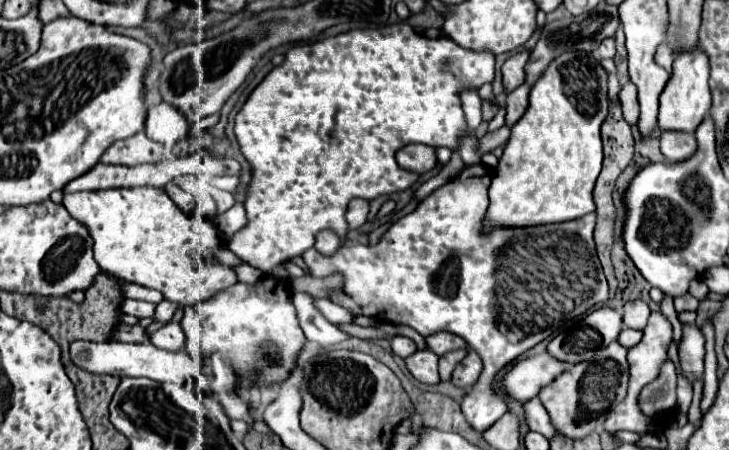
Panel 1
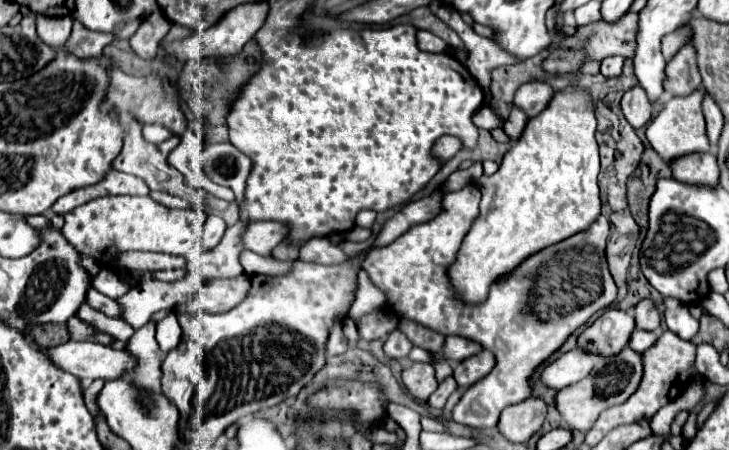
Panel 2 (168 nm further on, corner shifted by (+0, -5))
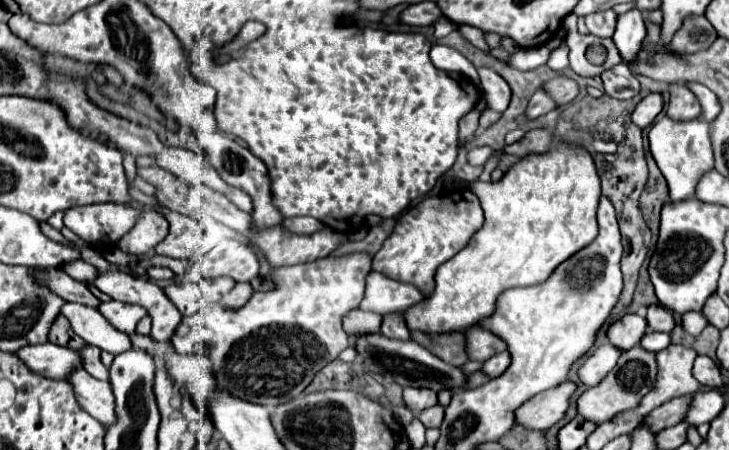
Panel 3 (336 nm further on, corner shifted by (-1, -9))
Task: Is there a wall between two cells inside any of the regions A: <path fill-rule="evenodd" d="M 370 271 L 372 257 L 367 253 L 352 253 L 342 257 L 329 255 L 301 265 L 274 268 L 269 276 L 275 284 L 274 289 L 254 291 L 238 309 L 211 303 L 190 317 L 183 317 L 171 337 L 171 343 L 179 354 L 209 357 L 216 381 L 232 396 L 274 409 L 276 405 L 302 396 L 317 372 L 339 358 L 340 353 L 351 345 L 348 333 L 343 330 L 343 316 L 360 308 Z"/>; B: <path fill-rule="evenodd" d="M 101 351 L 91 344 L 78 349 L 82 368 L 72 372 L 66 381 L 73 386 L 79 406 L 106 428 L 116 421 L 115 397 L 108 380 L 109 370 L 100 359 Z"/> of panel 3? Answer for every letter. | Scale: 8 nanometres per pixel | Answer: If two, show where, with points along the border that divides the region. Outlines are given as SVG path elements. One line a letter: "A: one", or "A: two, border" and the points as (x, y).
A: one
B: two, border (81, 368), (84, 368), (96, 378), (107, 380)

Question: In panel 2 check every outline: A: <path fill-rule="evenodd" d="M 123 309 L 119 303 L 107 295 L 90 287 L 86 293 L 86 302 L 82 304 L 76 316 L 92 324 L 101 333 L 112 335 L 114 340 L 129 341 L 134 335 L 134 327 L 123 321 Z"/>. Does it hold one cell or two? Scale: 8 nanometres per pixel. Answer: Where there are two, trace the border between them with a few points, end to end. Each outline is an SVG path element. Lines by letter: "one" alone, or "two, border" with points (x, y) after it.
A: two, border (85, 302), (108, 316), (122, 319)

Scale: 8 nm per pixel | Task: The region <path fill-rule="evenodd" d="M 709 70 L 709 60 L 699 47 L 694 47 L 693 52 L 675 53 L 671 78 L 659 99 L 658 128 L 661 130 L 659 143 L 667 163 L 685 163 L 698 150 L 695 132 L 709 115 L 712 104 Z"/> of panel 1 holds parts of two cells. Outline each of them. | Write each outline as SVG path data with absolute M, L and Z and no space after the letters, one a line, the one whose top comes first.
M694 47L693 52L675 53L671 78L659 99L658 128L661 131L697 132L712 104L709 70L709 60L699 47Z
M661 131L660 136L661 153L667 163L685 163L698 150L695 134Z

